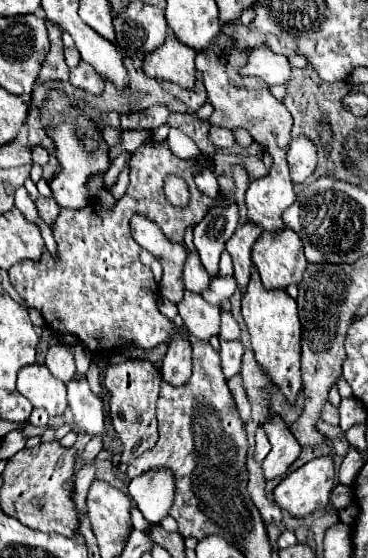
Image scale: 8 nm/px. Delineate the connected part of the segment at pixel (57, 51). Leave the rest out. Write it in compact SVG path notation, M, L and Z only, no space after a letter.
M48 23L48 33L50 33L50 53L46 55L44 63L42 63L42 69L40 69L40 75L38 75L38 81L40 83L46 83L46 81L66 81L70 77L70 69L64 61L64 47L62 47L62 31Z

